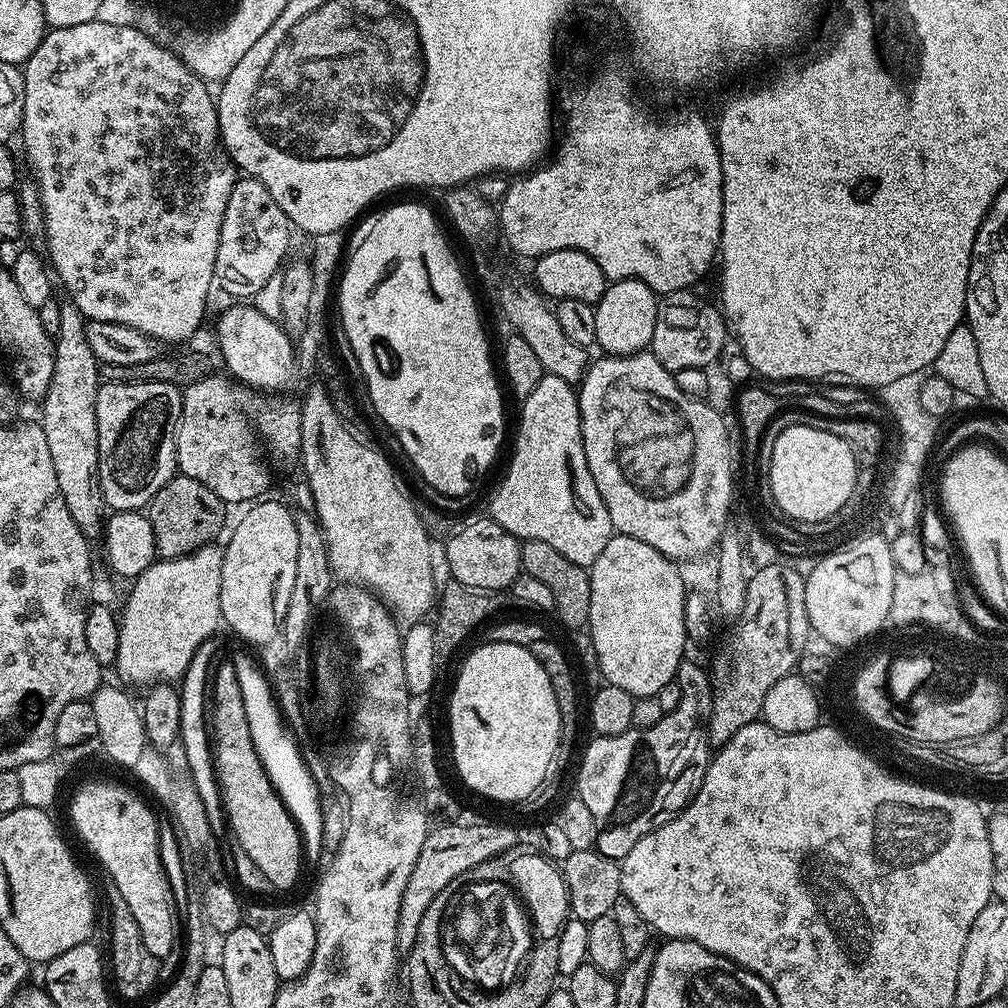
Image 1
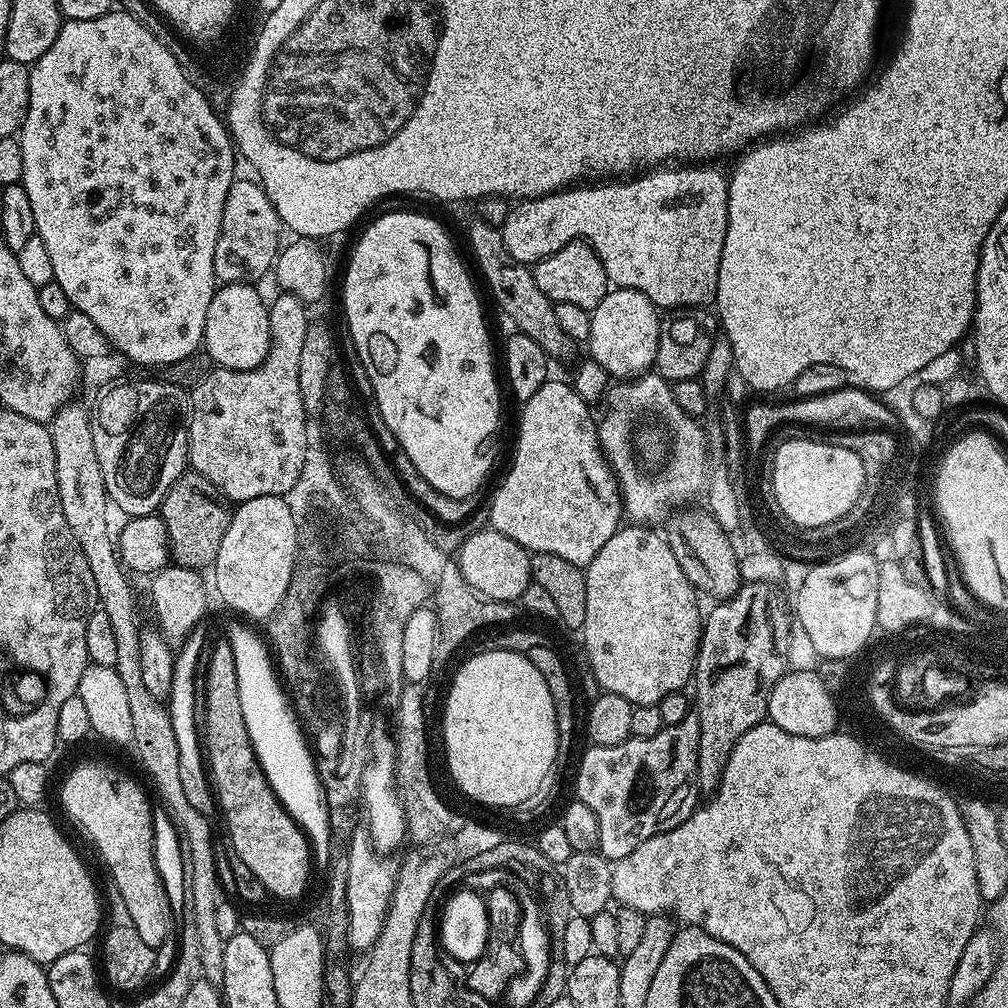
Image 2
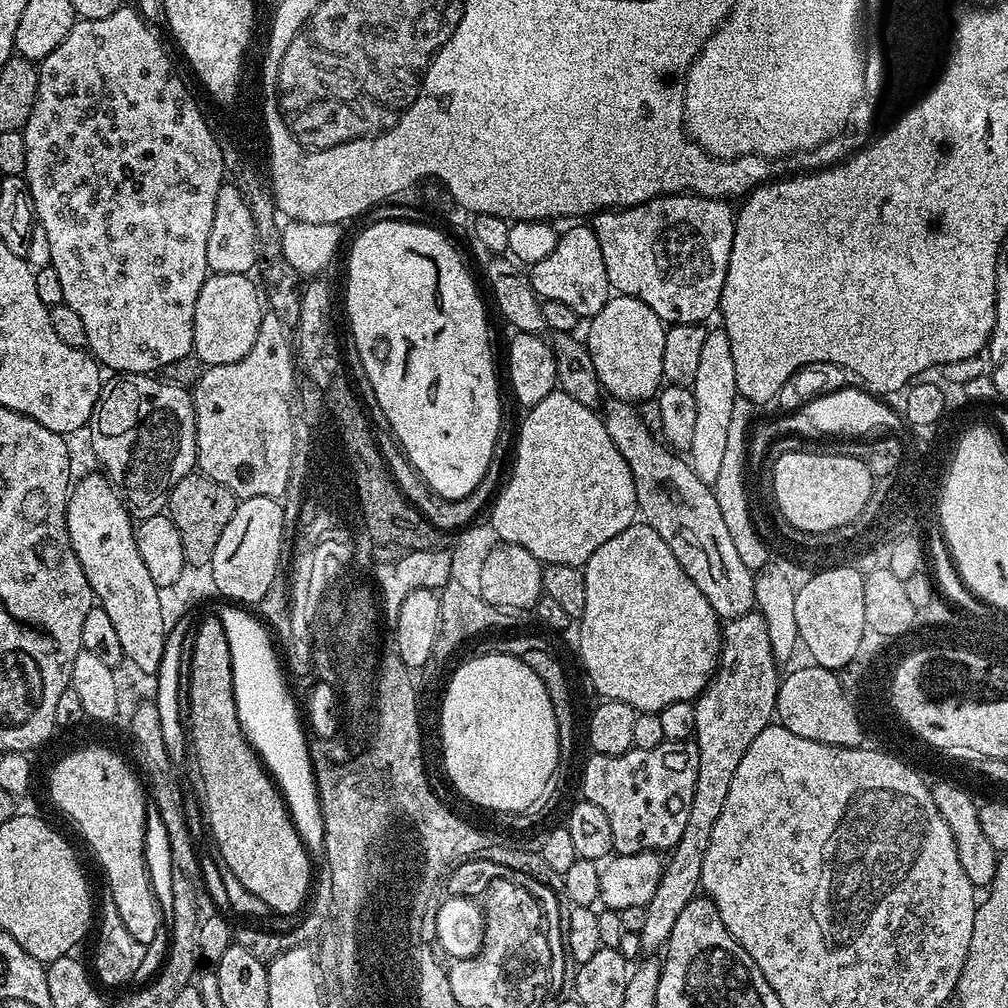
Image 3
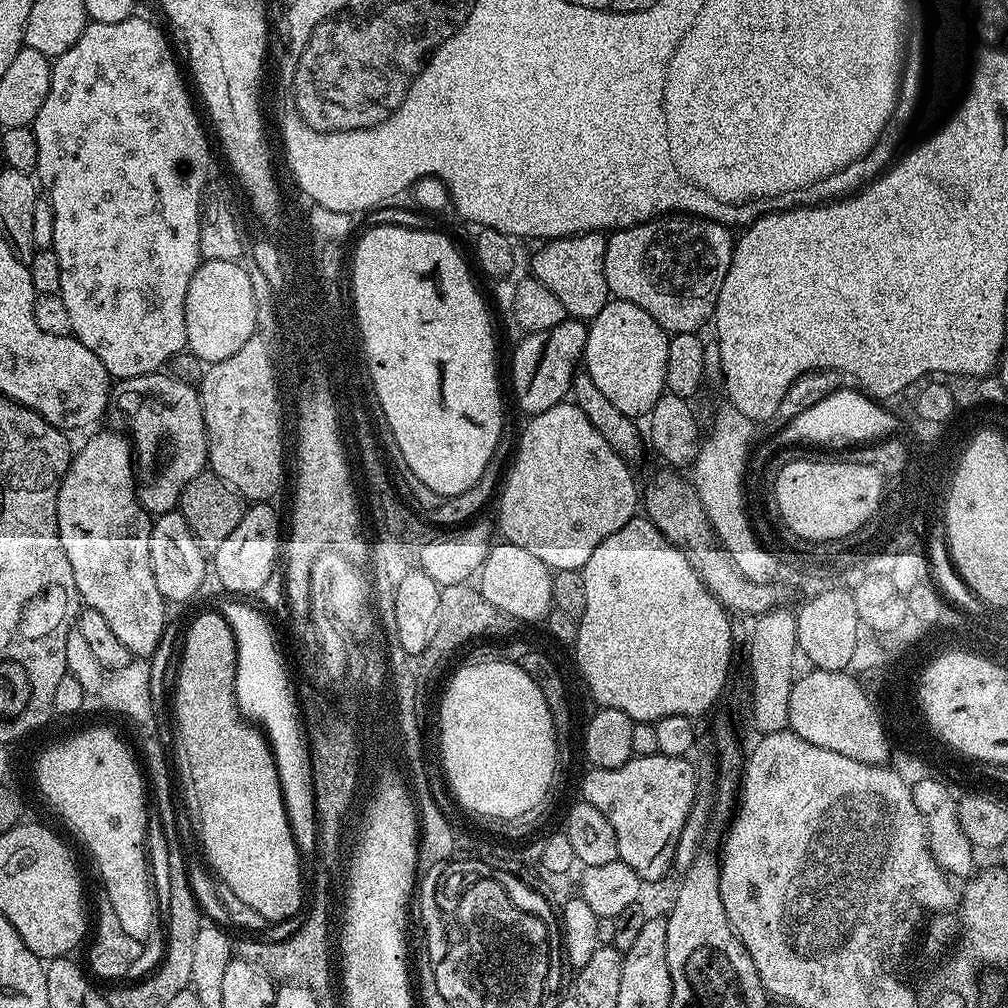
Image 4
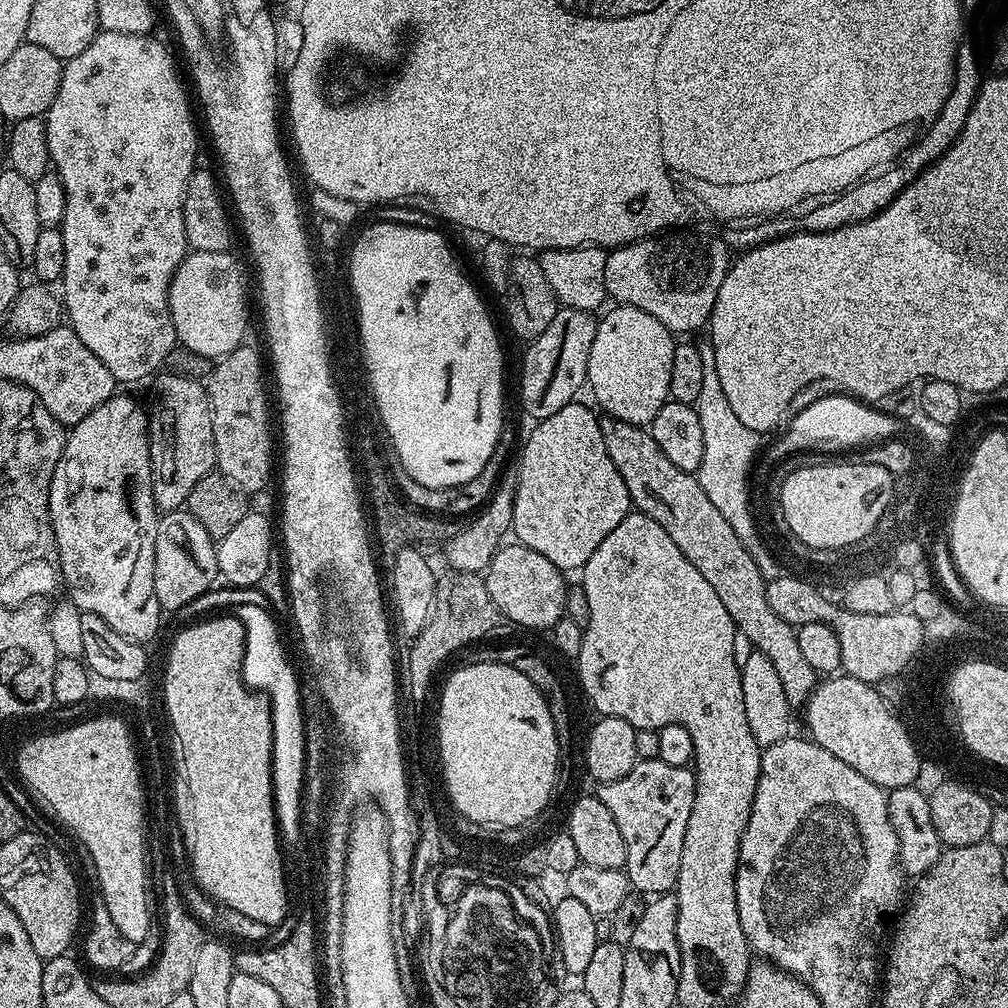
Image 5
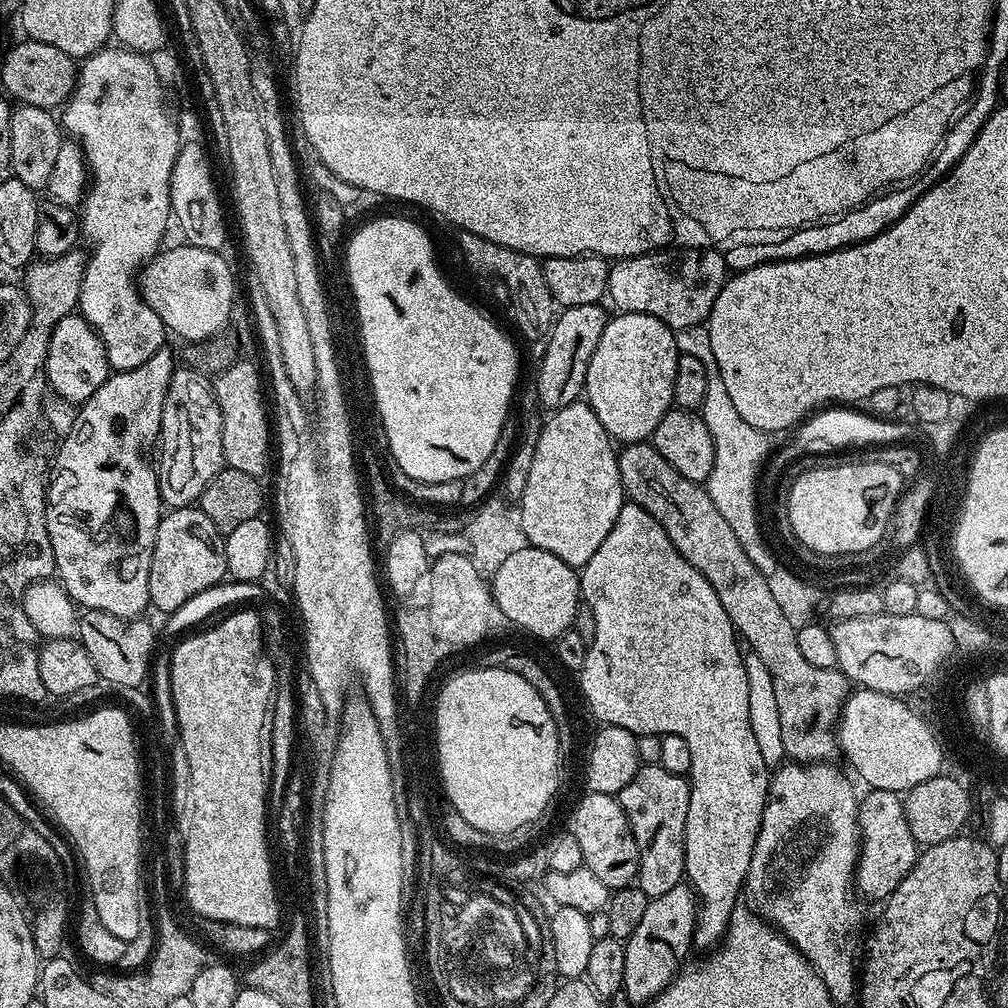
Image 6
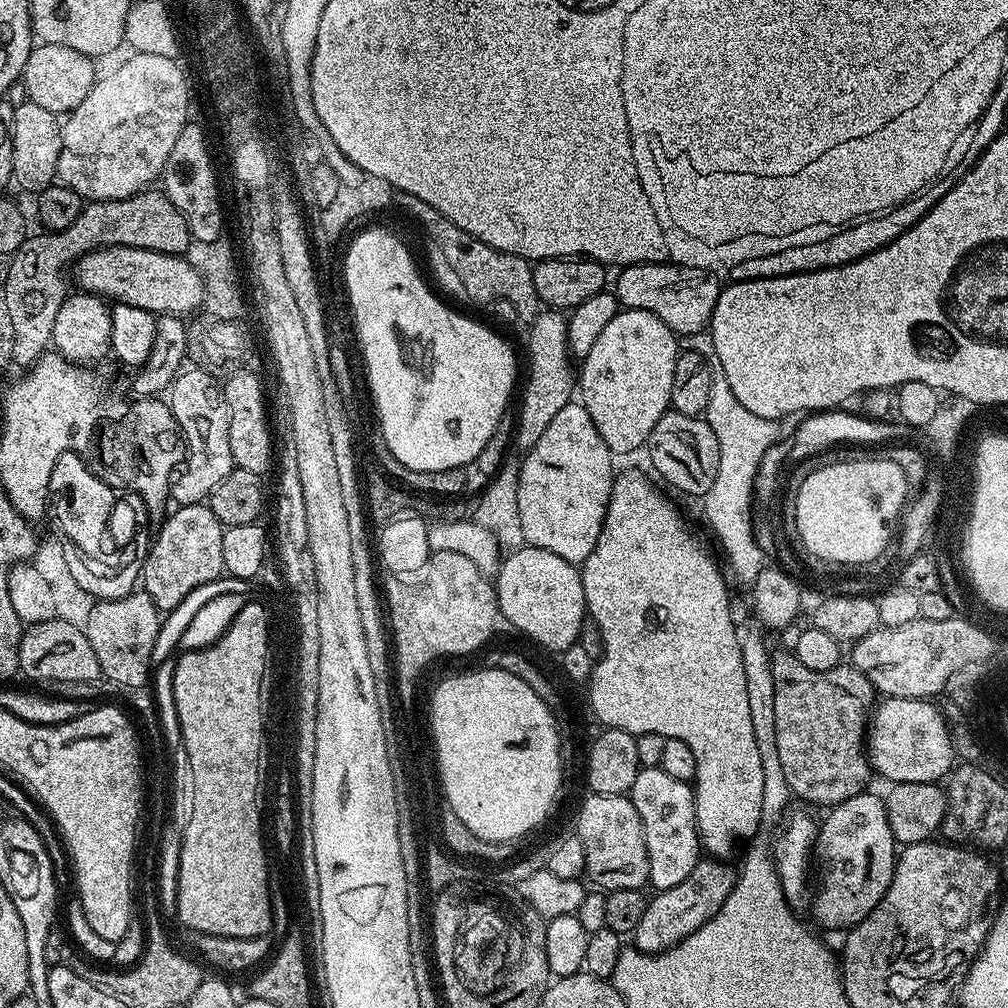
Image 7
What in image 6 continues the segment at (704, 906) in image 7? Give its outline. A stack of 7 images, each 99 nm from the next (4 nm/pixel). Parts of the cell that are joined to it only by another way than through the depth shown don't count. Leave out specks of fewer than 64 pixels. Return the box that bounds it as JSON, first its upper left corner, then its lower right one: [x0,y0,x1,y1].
[623,883,698,1005]

